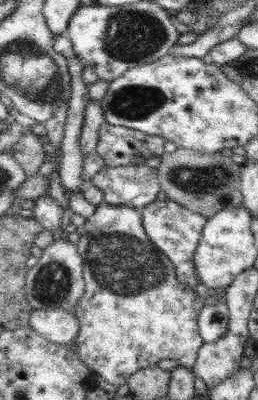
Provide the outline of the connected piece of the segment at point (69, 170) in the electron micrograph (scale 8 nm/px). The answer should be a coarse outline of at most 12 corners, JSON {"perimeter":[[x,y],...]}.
{"perimeter":[[76,54],[67,65],[72,98],[57,166],[66,191],[84,190],[81,149],[91,101]]}

